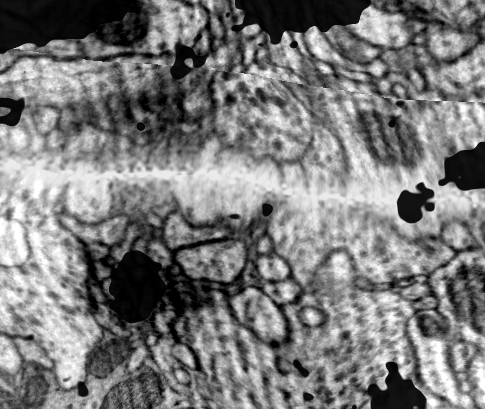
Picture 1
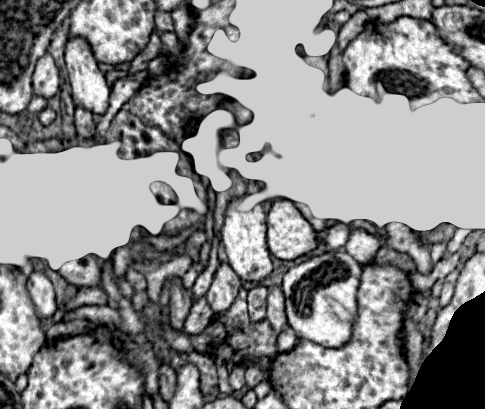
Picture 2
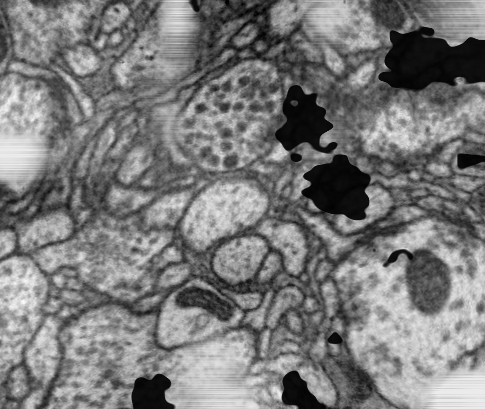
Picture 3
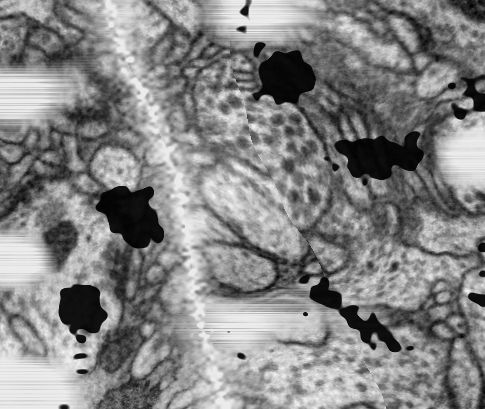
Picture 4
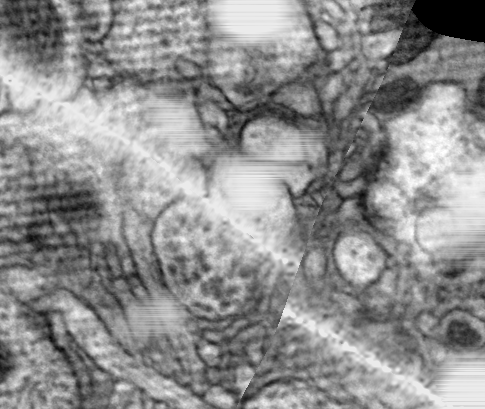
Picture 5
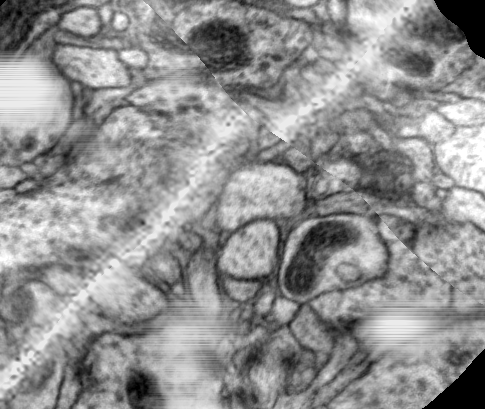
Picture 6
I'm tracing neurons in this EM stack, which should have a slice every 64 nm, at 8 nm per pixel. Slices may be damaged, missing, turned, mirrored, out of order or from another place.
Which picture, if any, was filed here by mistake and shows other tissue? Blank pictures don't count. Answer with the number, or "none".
none

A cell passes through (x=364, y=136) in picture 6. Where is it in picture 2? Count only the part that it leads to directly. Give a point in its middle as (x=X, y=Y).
(x=199, y=314)

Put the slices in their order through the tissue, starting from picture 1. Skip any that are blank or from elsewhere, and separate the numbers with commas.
1, 5, 4, 3, 2, 6

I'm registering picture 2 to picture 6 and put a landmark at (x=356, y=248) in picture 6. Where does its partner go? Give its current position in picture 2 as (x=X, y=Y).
(x=323, y=324)

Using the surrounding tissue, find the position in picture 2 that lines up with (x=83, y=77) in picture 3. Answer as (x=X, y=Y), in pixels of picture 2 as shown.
(x=57, y=304)

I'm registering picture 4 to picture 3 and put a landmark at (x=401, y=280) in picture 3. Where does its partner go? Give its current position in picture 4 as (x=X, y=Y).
(x=79, y=248)

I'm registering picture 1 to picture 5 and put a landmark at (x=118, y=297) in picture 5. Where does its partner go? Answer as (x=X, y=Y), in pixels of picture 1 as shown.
(x=341, y=58)

